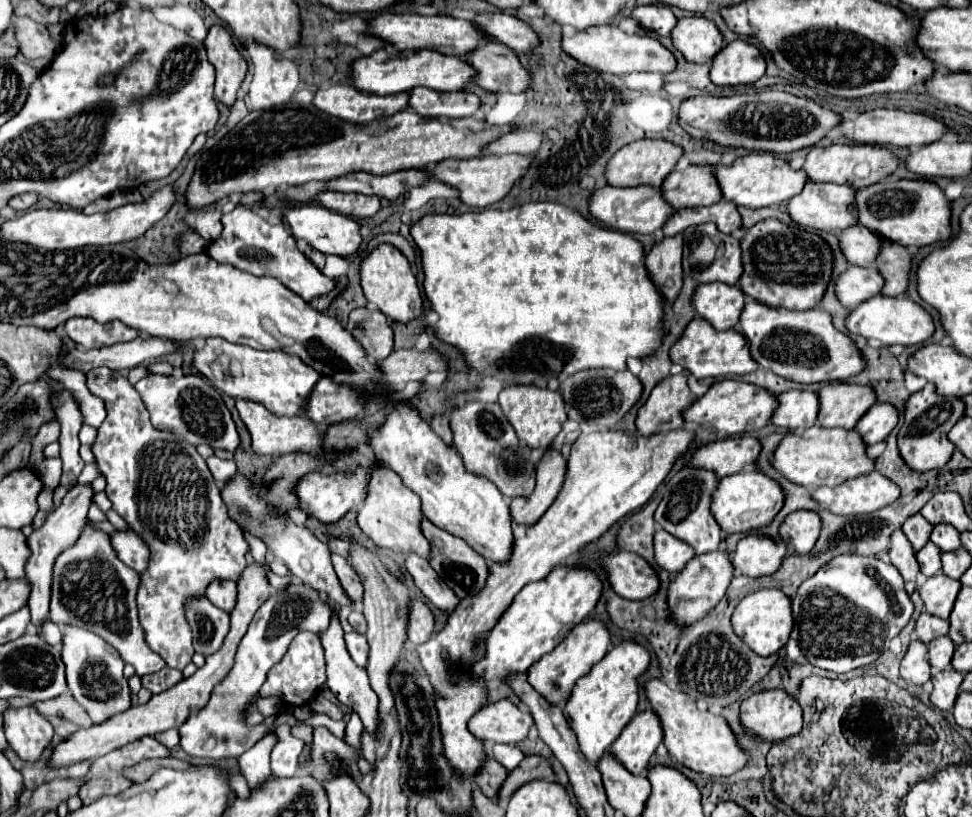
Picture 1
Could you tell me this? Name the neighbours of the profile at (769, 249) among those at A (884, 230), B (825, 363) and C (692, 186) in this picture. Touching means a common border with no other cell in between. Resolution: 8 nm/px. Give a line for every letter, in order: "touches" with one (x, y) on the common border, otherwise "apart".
A: apart
B: touches (780, 306)
C: apart

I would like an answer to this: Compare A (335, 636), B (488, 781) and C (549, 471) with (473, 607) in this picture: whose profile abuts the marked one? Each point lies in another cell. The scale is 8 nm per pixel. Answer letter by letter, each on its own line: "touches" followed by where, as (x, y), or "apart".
A: apart
B: touches (479, 768)
C: touches (555, 498)

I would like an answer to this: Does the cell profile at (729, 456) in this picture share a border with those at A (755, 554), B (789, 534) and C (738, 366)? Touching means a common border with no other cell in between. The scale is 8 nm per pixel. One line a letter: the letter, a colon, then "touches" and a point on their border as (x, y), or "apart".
A: apart
B: apart
C: apart

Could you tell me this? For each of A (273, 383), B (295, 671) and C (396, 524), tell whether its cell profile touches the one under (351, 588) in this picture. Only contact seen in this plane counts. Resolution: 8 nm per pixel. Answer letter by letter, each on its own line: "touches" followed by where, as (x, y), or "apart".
A: apart
B: apart
C: apart

